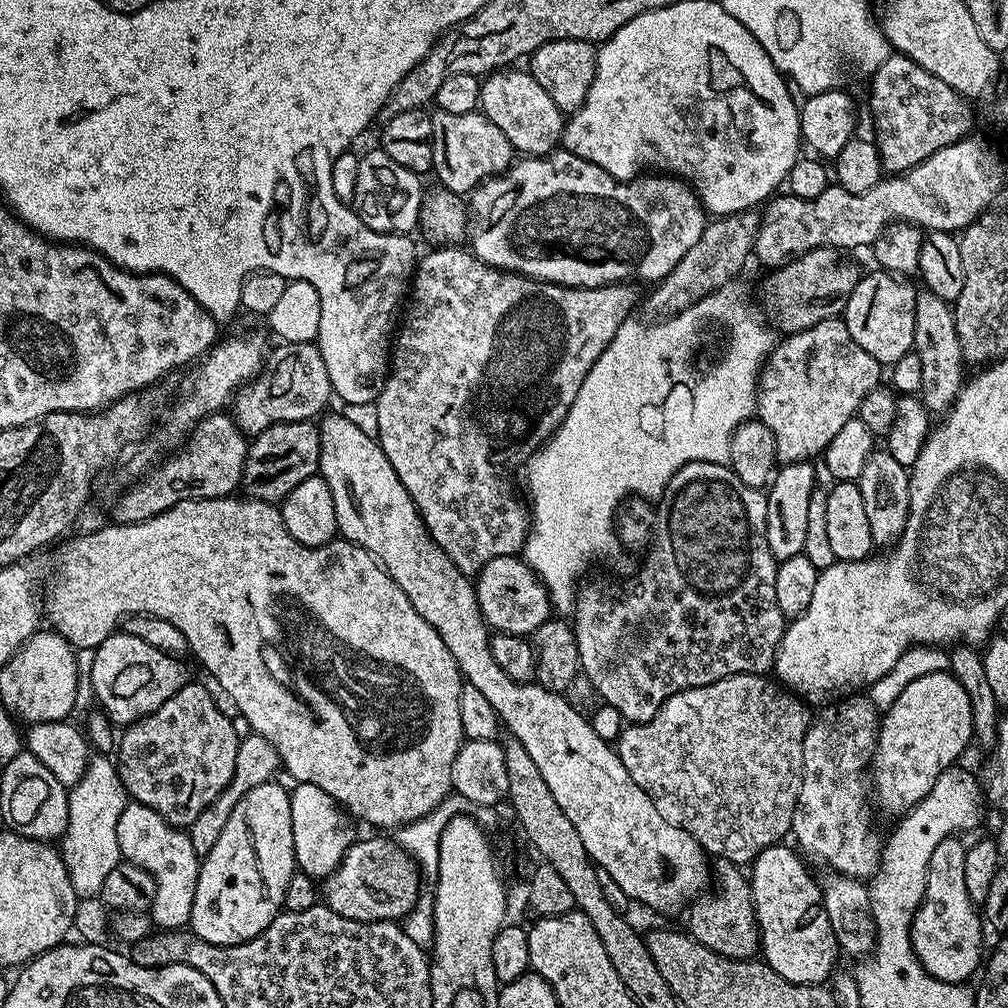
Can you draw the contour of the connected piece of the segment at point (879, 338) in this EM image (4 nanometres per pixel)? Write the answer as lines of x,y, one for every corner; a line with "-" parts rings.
875,270
861,275
858,286
850,294
842,313
842,319
850,330
851,337
867,354
872,355
882,366
891,366
907,352
913,351
915,342
915,302
917,286
907,284
907,279
889,271

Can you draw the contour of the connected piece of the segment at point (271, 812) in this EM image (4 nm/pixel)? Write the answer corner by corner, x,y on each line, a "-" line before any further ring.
277,782
254,786
234,806
214,850
203,857
194,890
190,930
211,944
241,944
280,915
290,878
298,870
289,789

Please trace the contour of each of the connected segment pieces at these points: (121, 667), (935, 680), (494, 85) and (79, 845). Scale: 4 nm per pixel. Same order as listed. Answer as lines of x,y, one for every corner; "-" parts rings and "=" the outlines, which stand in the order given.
113,634
95,648
94,668
91,675
95,703
116,726
136,723
149,716
166,698
189,683
190,676
184,673
181,661
168,656
154,646
146,646
142,638
127,634
=
951,671
936,672
926,674
924,677
916,678
910,682
908,686
898,695
896,701
893,702
887,708
887,711
879,717
878,729
876,735
876,749
872,755
872,763
870,770
872,775
874,774
874,780
876,782
876,792
874,788
874,794
878,796
879,802
883,808
893,812
893,817
899,818
904,815
905,812
909,812
911,808
918,802
922,802
922,798
926,798
926,794
930,794
930,786
934,786
934,782
938,782
938,774
942,774
946,769
953,767
957,763
956,760
964,751
968,748
968,743
973,743
974,737
972,735
972,711
970,710
969,698
966,694
966,690
958,681
956,677
952,675
=
497,70
481,83
479,111
506,134
517,153
525,157
547,156
561,143
565,113
561,112
554,98
538,86
531,71
512,71
516,70
=
91,753
82,778
69,789
67,830
60,842
60,853
79,899
99,897
106,875
122,862
117,826
127,803
128,795
115,761
105,753

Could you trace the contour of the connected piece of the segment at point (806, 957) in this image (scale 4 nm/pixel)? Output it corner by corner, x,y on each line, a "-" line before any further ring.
784,842
772,844
762,850
750,865
762,959
790,982
824,984
837,967
834,930
826,914
824,895
820,892
817,877
812,877
807,868
796,861
797,853
792,853
786,845

